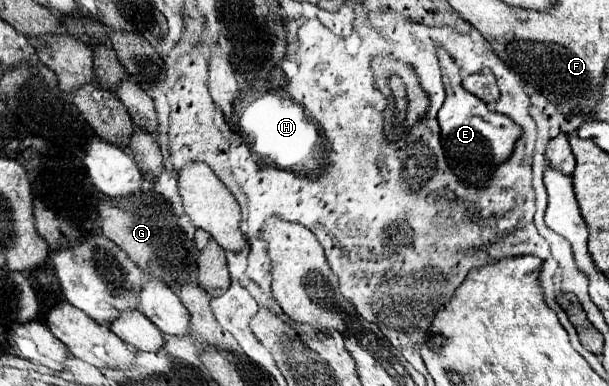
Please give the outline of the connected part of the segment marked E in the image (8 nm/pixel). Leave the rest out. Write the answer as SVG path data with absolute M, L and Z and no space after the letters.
M441 51L439 61L443 69L443 83L445 83L447 97L445 97L443 107L437 113L437 119L441 125L441 145L445 145L447 161L453 173L465 185L487 185L491 181L493 167L513 157L515 145L521 139L523 131L507 115L491 111L485 105L485 103L493 103L499 99L499 89L495 85L495 75L491 73L491 69L481 69L465 77L461 85L461 71L455 65L455 61L445 51Z

